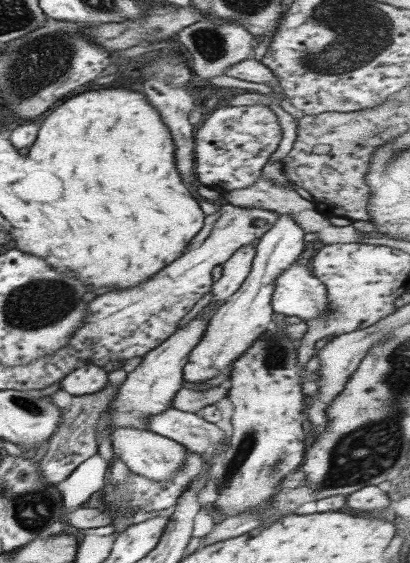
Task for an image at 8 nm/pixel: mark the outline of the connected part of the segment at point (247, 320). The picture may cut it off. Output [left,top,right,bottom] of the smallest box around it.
[182,213,306,384]

